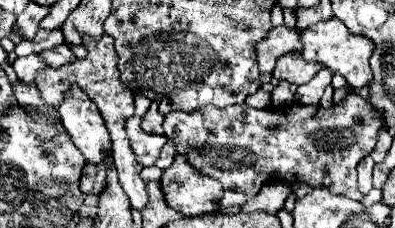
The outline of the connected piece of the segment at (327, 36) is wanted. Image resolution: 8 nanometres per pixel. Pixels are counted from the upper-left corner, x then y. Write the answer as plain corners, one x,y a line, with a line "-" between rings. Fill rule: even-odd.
332,18
328,22
318,22
316,26
306,28
304,32
300,32
300,38
302,38
302,44
304,44
304,50
302,50
304,60
320,62
328,70
342,74
350,88
362,88
362,86
370,84
372,70
370,70
368,58
374,52
374,42
370,38
350,34
348,28
344,24
340,24
336,18

